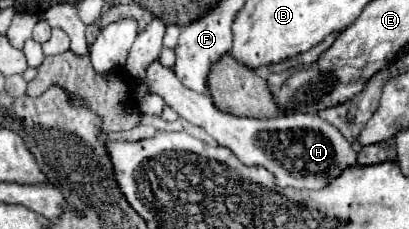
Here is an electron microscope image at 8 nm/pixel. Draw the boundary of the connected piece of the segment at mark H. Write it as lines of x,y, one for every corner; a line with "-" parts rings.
153,61
147,67
147,87
151,93
163,97
163,101
173,111
177,111
179,117
203,127
221,147
229,147
243,165
265,167
279,187
321,189
325,181
335,181
347,167
353,167
357,163
357,155
351,149
351,143
343,139
339,131
331,131
331,125
317,123
323,121
319,115
299,113
275,119
249,119
221,113
213,107
207,95
199,95
183,87
175,71
161,65
159,61

